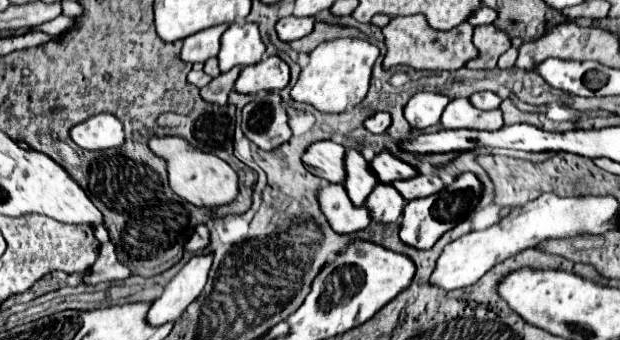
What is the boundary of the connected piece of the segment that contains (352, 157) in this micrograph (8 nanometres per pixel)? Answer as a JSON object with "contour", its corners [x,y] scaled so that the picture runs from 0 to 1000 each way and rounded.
{"contour":[[[561,441],[558,465],[558,529],[555,529],[555,553],[561,559],[565,588],[574,606],[584,606],[587,588],[594,582],[594,571],[600,565],[600,553],[606,547],[606,512],[600,506],[597,482],[590,476],[590,465],[577,447],[577,441]]]}

